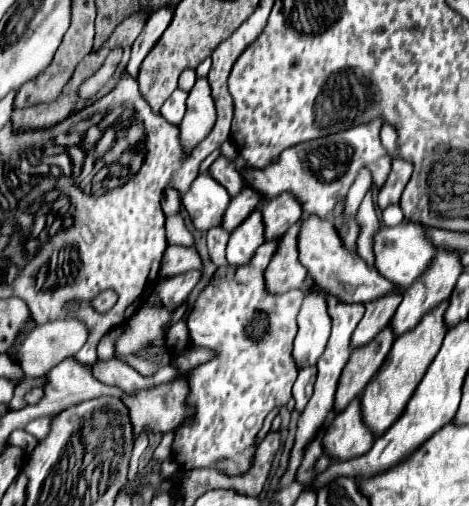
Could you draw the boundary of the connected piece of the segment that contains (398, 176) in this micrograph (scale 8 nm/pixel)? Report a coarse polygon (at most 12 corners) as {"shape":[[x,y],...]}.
{"shape":[[396,157],[386,185],[378,193],[378,207],[400,201],[414,165]]}

